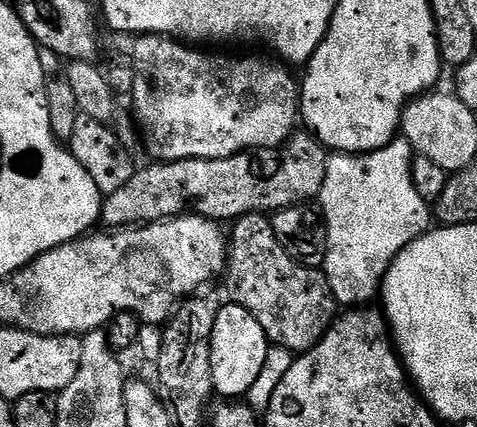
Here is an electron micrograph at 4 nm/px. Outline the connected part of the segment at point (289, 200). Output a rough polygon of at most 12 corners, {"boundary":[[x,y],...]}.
{"boundary":[[279,149],[137,168],[105,196],[109,230],[191,211],[217,223],[312,203],[329,150]]}

